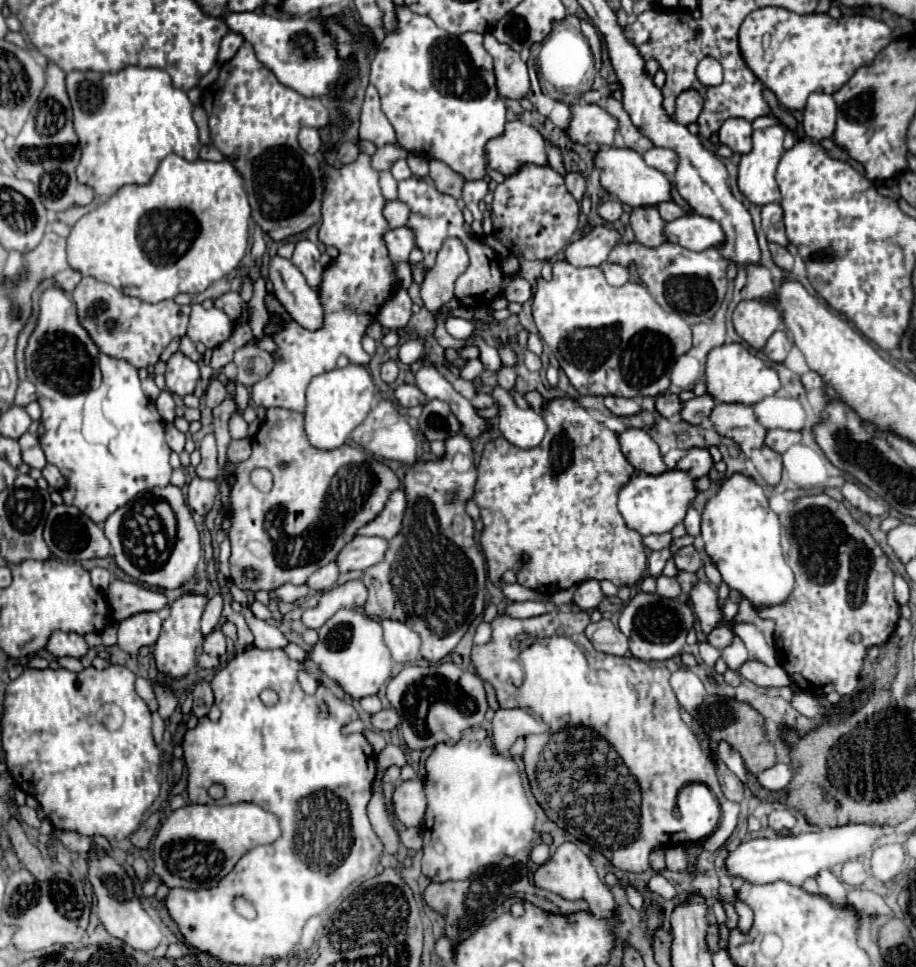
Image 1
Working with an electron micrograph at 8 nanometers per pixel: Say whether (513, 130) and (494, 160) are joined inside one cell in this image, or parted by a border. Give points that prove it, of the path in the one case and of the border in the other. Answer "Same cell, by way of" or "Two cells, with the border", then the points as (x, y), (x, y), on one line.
Same cell, by way of (510, 148)

